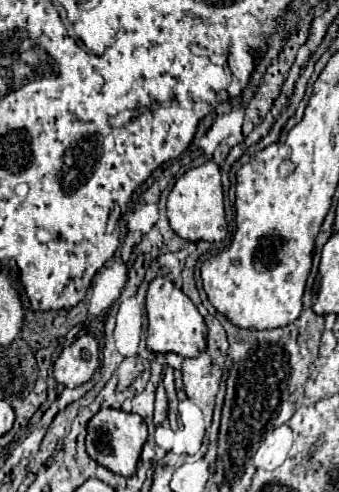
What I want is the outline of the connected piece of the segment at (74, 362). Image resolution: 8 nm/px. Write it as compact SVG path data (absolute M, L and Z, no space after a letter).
M80 336L72 346L64 348L62 354L56 358L54 362L54 378L58 384L66 386L66 388L76 388L84 382L88 382L92 378L92 374L98 370L100 366L100 348L96 344L96 340L92 336Z

